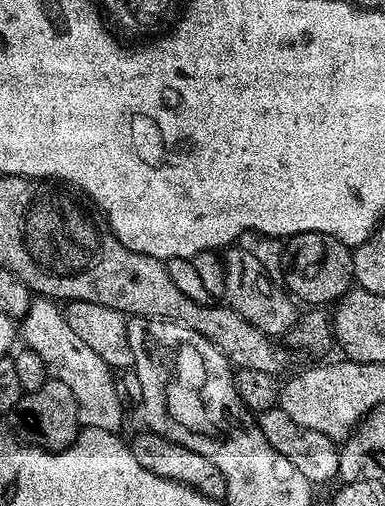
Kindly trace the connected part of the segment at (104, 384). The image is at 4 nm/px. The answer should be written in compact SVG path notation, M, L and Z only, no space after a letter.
M42 296L32 301L21 320L21 342L26 349L39 353L41 360L47 363L50 377L69 384L69 389L77 400L80 427L122 431L123 402L119 399L121 390L117 378L114 378L116 375L112 367L107 366L105 360L101 360L101 356L97 356L97 352L93 352L93 348L89 348L89 344L85 344L85 340L77 336L77 332L73 332L73 328L69 328L58 301Z

